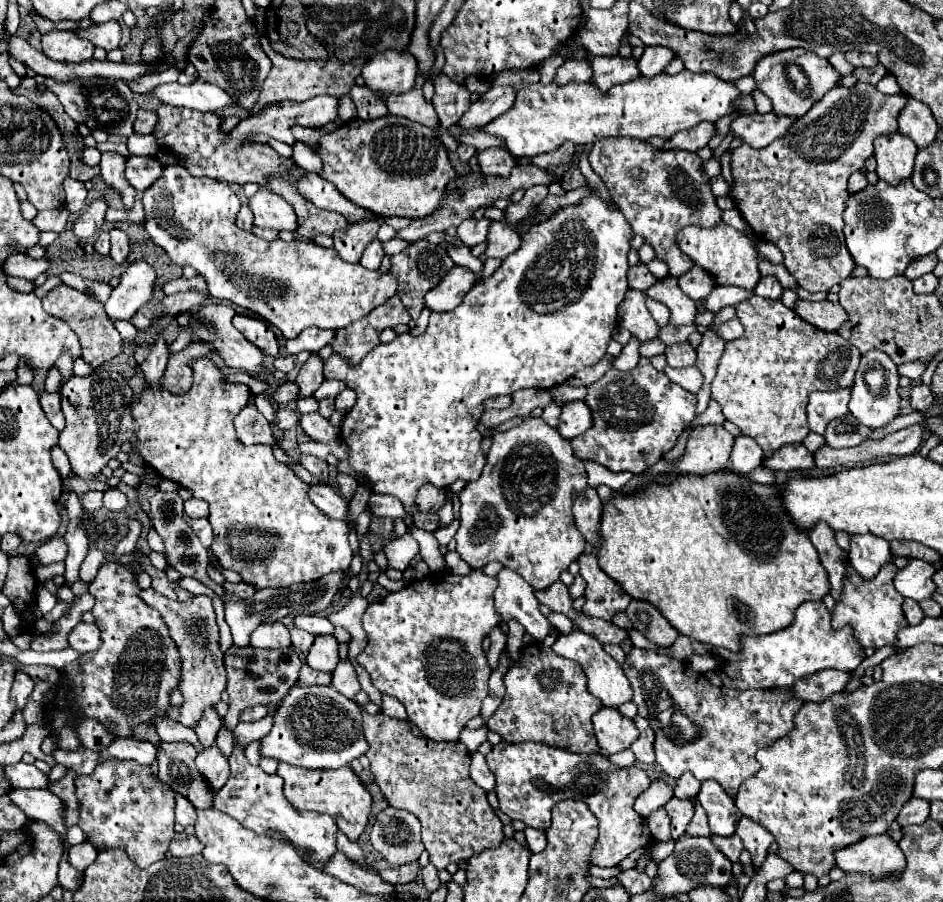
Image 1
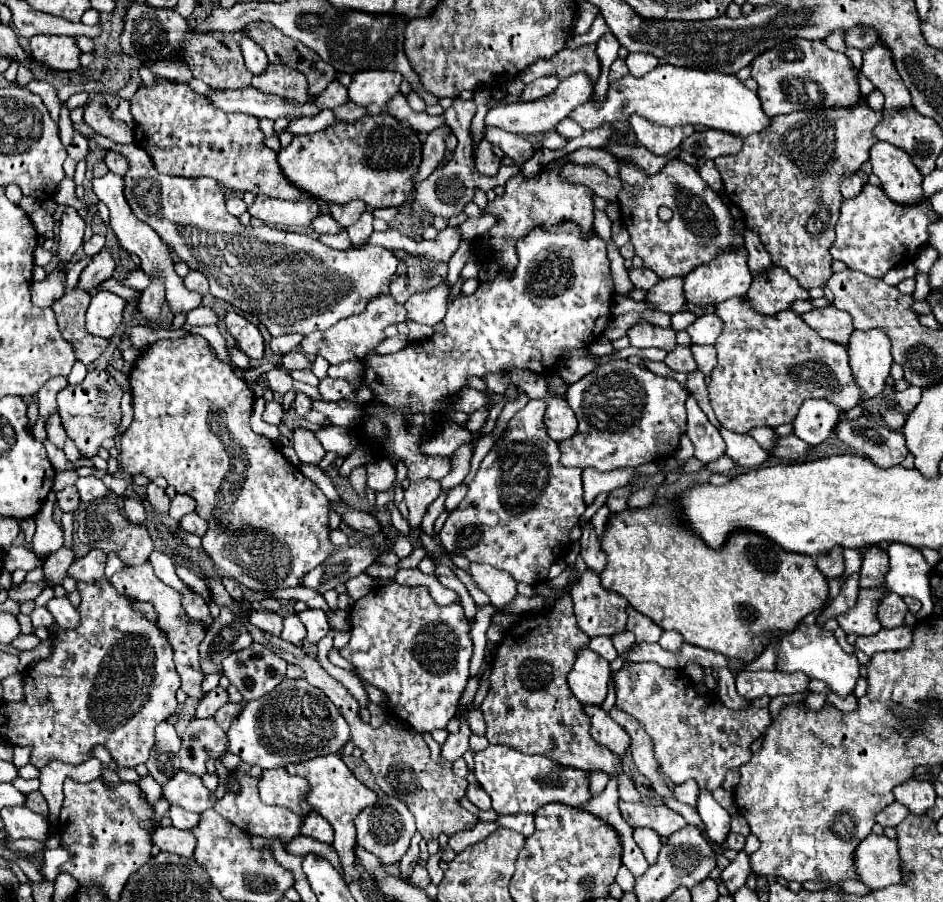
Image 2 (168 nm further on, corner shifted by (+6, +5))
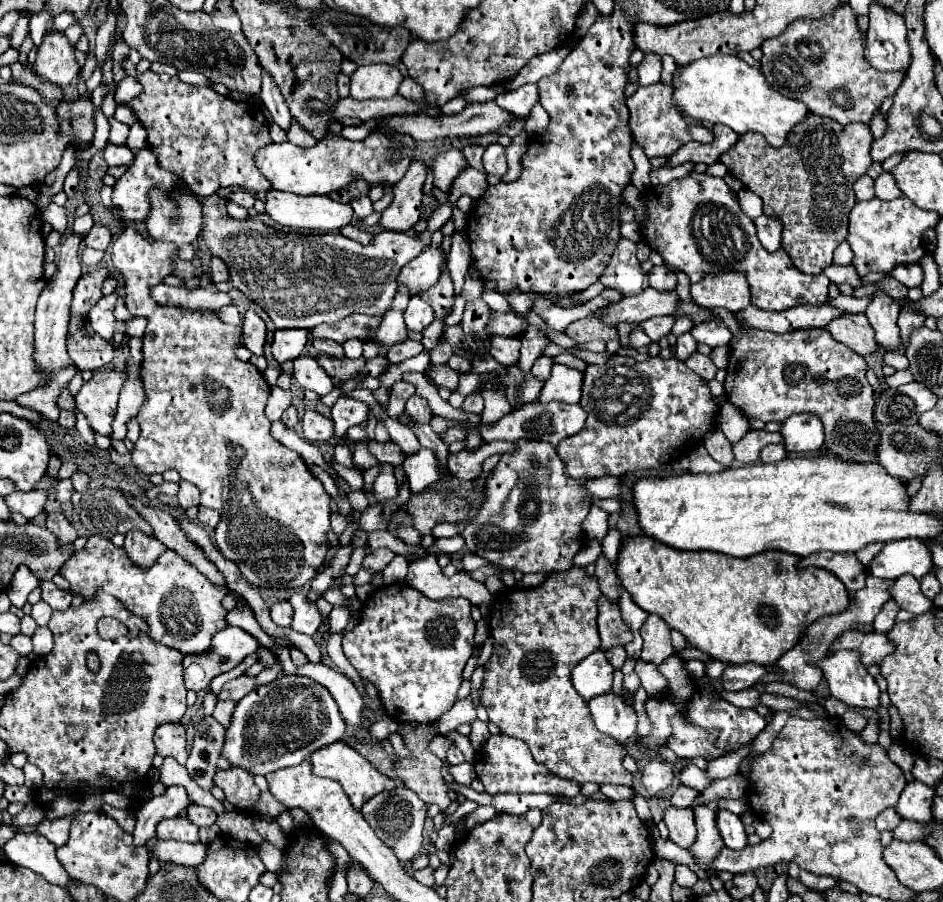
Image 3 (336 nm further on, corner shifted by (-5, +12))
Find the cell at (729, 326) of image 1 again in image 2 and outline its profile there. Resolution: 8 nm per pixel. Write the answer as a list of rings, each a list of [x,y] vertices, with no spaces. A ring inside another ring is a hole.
[[[706,312],[696,318],[694,324],[686,328],[694,344],[714,344],[714,340],[722,334],[722,320],[714,312]]]

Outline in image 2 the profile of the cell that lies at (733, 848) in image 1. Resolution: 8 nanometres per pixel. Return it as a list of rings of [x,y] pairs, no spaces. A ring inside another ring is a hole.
[[[730,832],[730,834],[726,836],[726,840],[724,840],[724,848],[732,848],[732,850],[740,852],[740,850],[744,848],[744,842],[746,842],[746,838],[744,838],[742,834],[734,834],[734,832]]]

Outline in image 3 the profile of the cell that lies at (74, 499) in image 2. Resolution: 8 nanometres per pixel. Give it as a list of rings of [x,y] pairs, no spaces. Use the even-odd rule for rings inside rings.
[[[61,479],[61,481],[57,483],[57,487],[55,487],[55,499],[57,499],[59,503],[69,503],[73,493],[75,493],[75,489],[73,489],[73,485],[71,485],[69,479]]]

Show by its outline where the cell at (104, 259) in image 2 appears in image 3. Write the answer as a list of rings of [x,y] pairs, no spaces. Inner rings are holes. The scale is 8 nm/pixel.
[[[99,267],[87,275],[83,275],[73,291],[71,315],[85,317],[87,311],[101,299],[101,285],[107,279],[107,269]]]

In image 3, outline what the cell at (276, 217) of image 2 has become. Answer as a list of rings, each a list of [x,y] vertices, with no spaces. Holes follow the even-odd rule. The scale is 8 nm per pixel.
[[[271,189],[267,191],[267,201],[265,201],[265,209],[267,215],[279,223],[281,227],[289,227],[289,229],[309,229],[309,231],[337,231],[343,225],[349,225],[353,219],[353,209],[349,203],[339,203],[329,199],[327,195],[295,195],[295,193],[285,193],[285,191],[277,191]]]

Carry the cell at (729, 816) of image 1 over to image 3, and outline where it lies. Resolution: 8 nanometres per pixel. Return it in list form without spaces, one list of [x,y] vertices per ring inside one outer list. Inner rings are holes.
[[[721,809],[717,813],[717,827],[721,831],[721,837],[725,841],[725,847],[729,849],[745,849],[747,847],[747,833],[739,819],[739,815]]]

